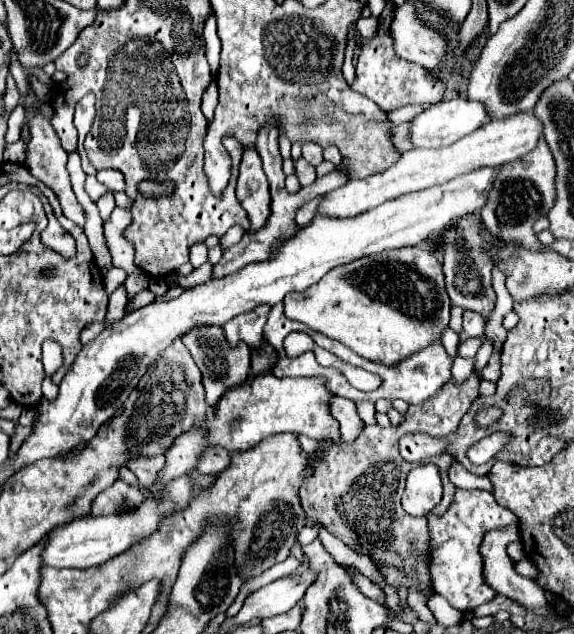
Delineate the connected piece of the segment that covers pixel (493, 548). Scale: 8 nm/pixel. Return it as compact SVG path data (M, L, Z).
M508 525L508 527L500 527L500 529L494 529L494 531L488 531L482 539L482 545L480 545L480 555L482 555L482 561L484 561L484 579L488 581L488 585L492 585L492 589L496 589L496 593L500 595L506 595L514 601L518 601L520 605L540 613L540 615L546 615L550 613L548 609L548 601L546 601L546 589L538 587L532 579L526 579L526 577L520 577L514 567L512 567L512 559L508 557L506 553L506 545L510 541L518 540L520 536L518 534L518 527L516 525Z

